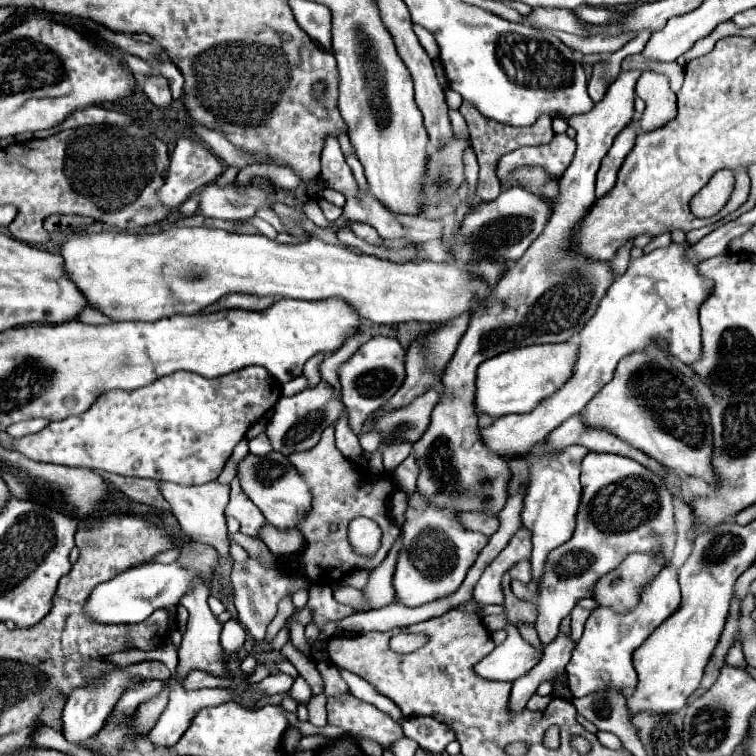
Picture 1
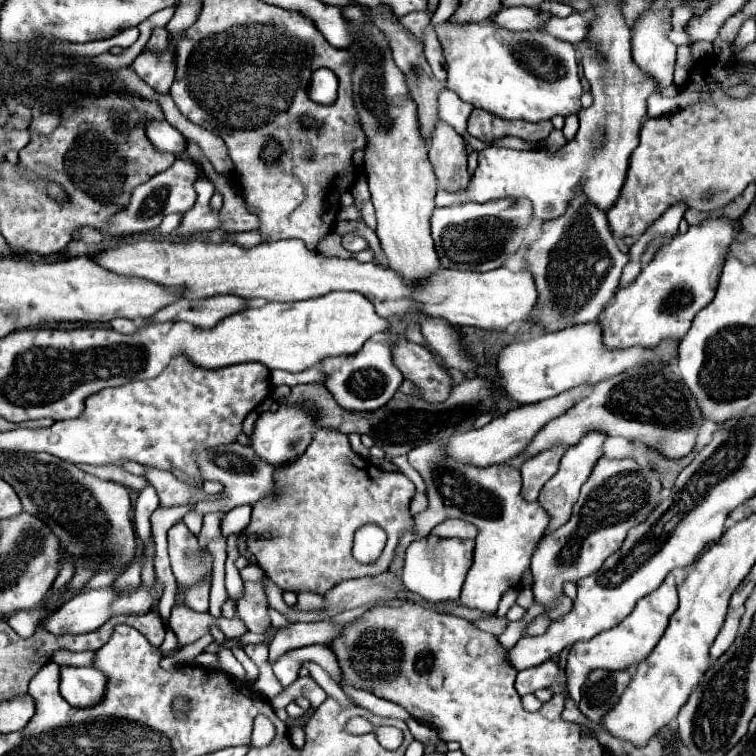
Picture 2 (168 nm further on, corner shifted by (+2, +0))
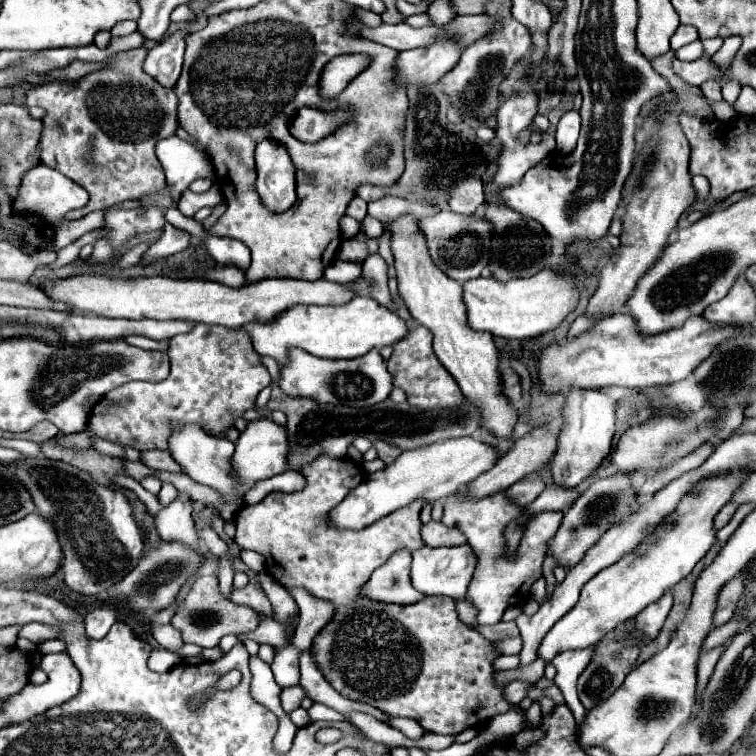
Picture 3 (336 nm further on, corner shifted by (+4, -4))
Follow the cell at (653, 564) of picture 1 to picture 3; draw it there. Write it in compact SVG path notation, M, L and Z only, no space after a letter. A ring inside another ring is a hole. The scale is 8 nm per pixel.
M737 470L727 476L709 478L697 484L695 490L681 500L675 514L671 514L661 526L657 526L655 532L649 534L635 552L623 556L617 564L593 576L583 586L581 598L575 608L569 610L543 638L539 646L539 658L545 658L549 662L559 652L589 648L597 644L617 624L637 616L643 608L657 602L669 588L685 578L715 544L713 518L723 508L723 504L729 502L735 488L743 482L745 474L749 472Z

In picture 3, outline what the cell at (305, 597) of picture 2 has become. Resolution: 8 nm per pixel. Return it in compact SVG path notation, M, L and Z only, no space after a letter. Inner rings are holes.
M247 584L245 588L233 588L233 590L231 590L231 600L233 600L235 604L245 604L245 606L253 608L257 614L273 616L271 602L267 600L265 592L263 592L259 586Z

